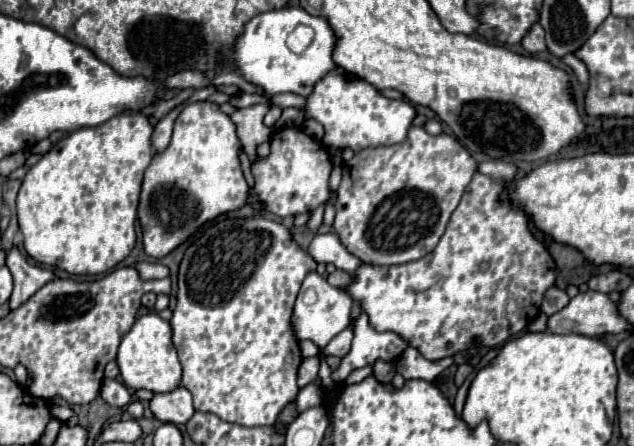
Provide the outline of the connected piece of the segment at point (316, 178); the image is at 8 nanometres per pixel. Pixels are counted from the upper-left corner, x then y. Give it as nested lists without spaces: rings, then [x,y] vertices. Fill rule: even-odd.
[[[285,127],[277,129],[271,137],[271,151],[267,157],[255,157],[251,163],[253,187],[249,189],[247,203],[255,211],[269,211],[277,217],[299,215],[305,211],[313,211],[315,207],[327,203],[335,193],[329,191],[329,173],[331,173],[331,157],[325,145],[311,135],[307,135],[301,127]]]

